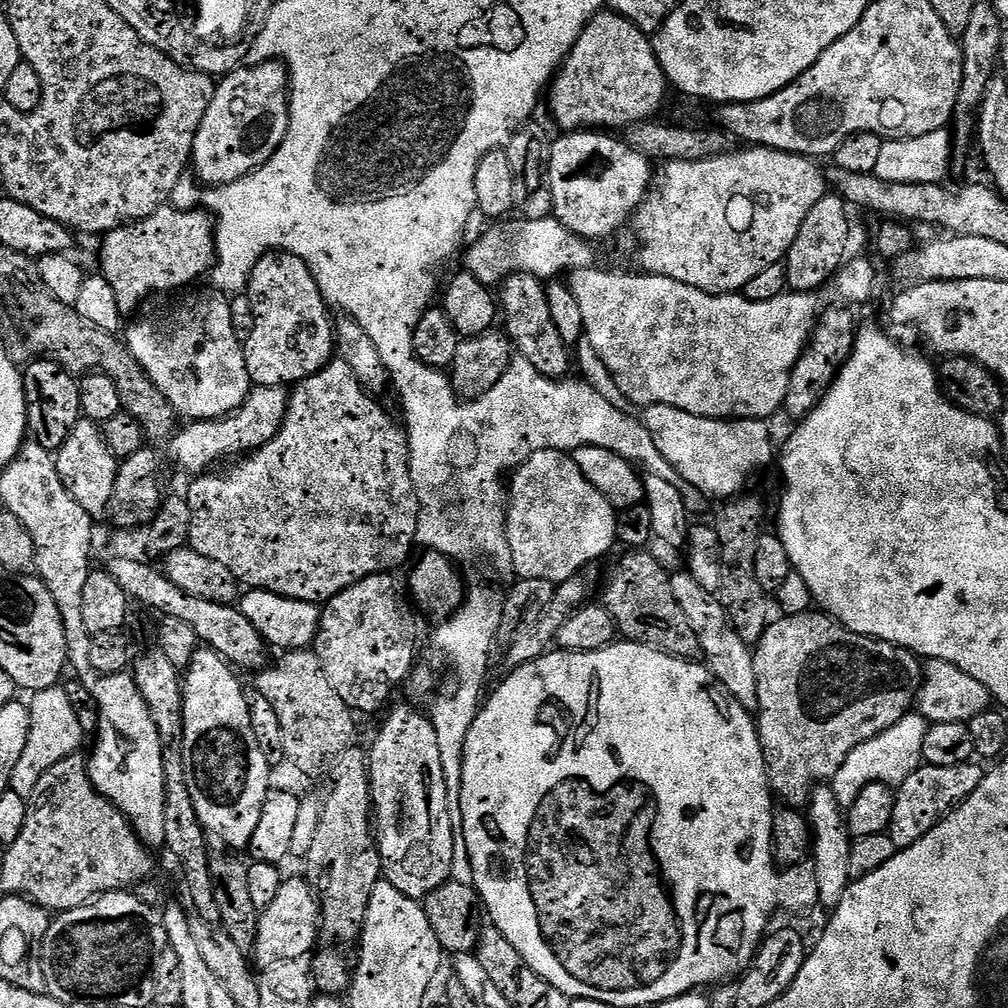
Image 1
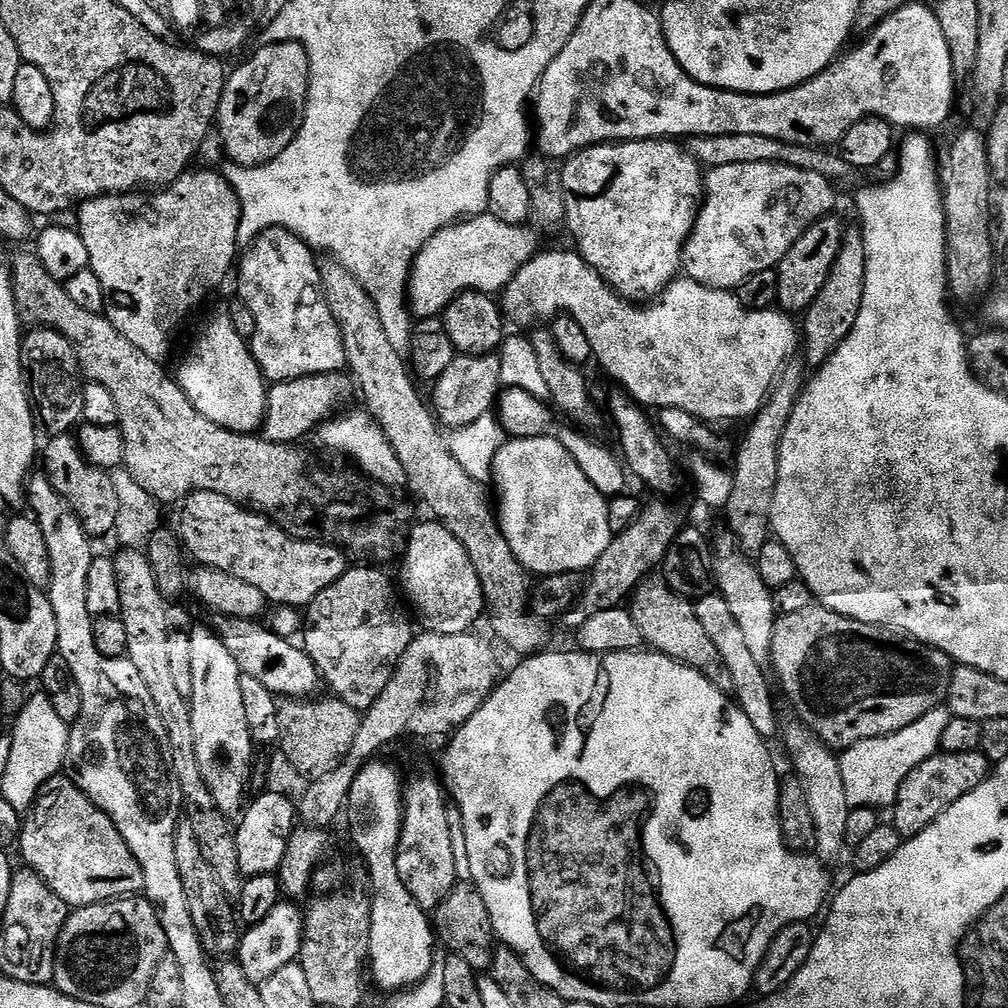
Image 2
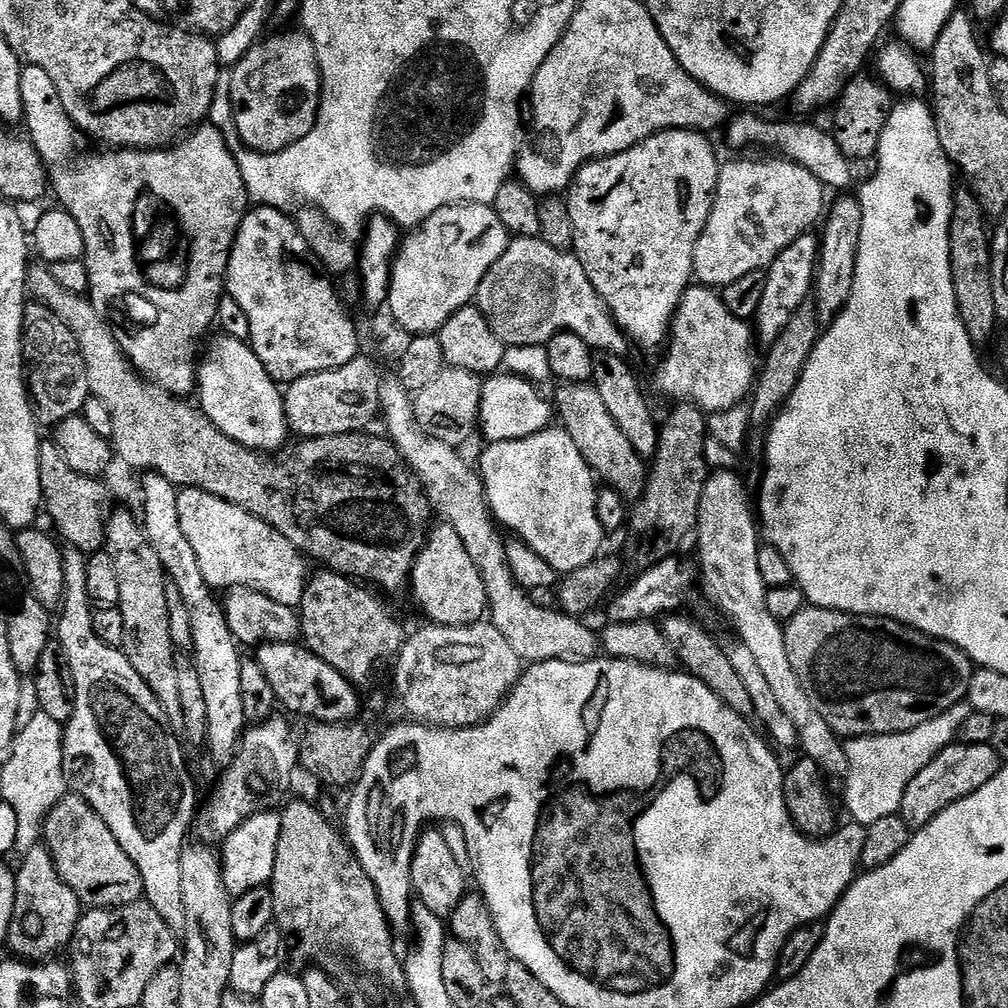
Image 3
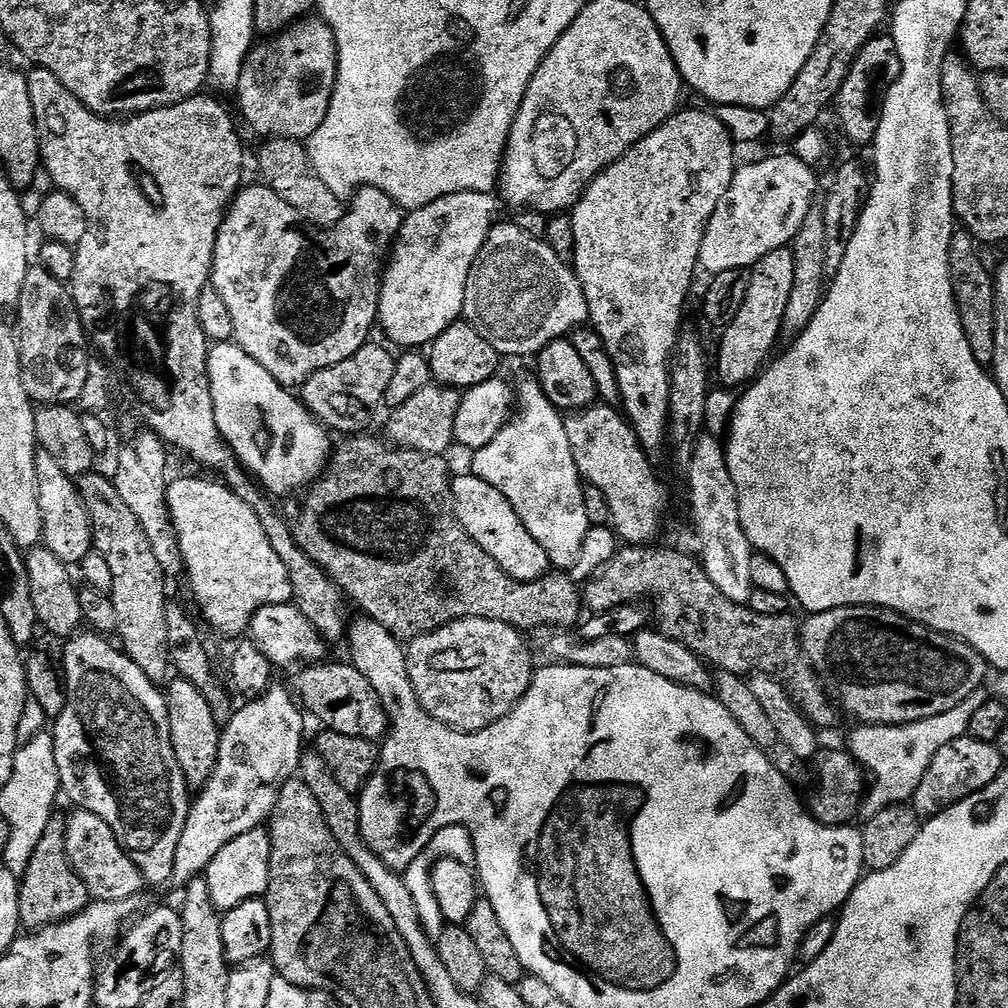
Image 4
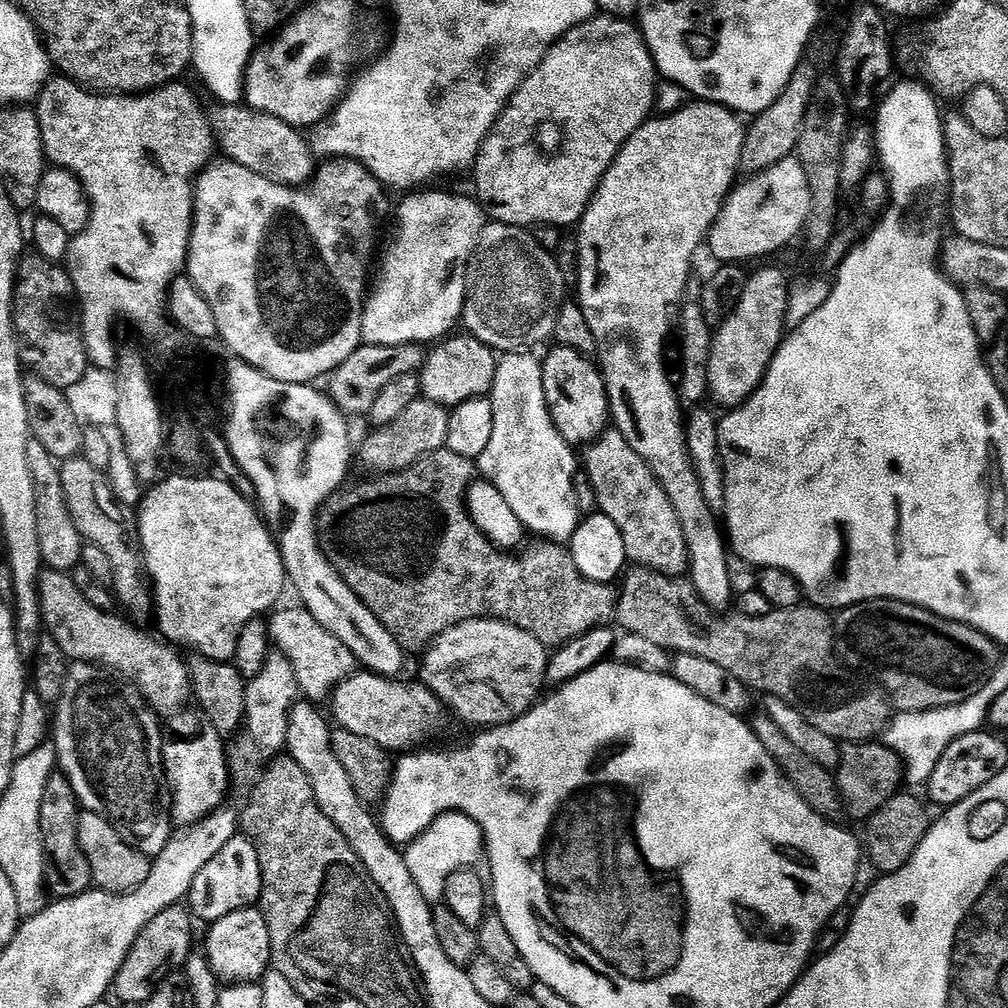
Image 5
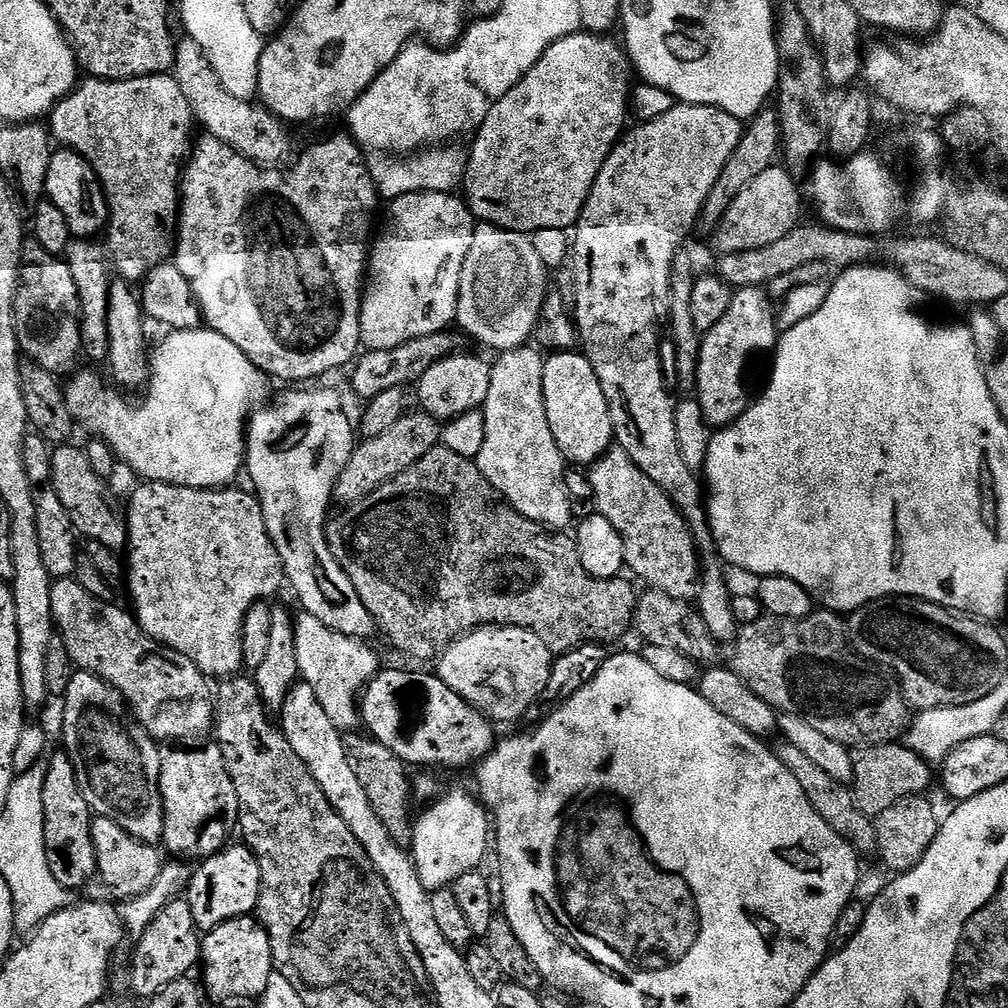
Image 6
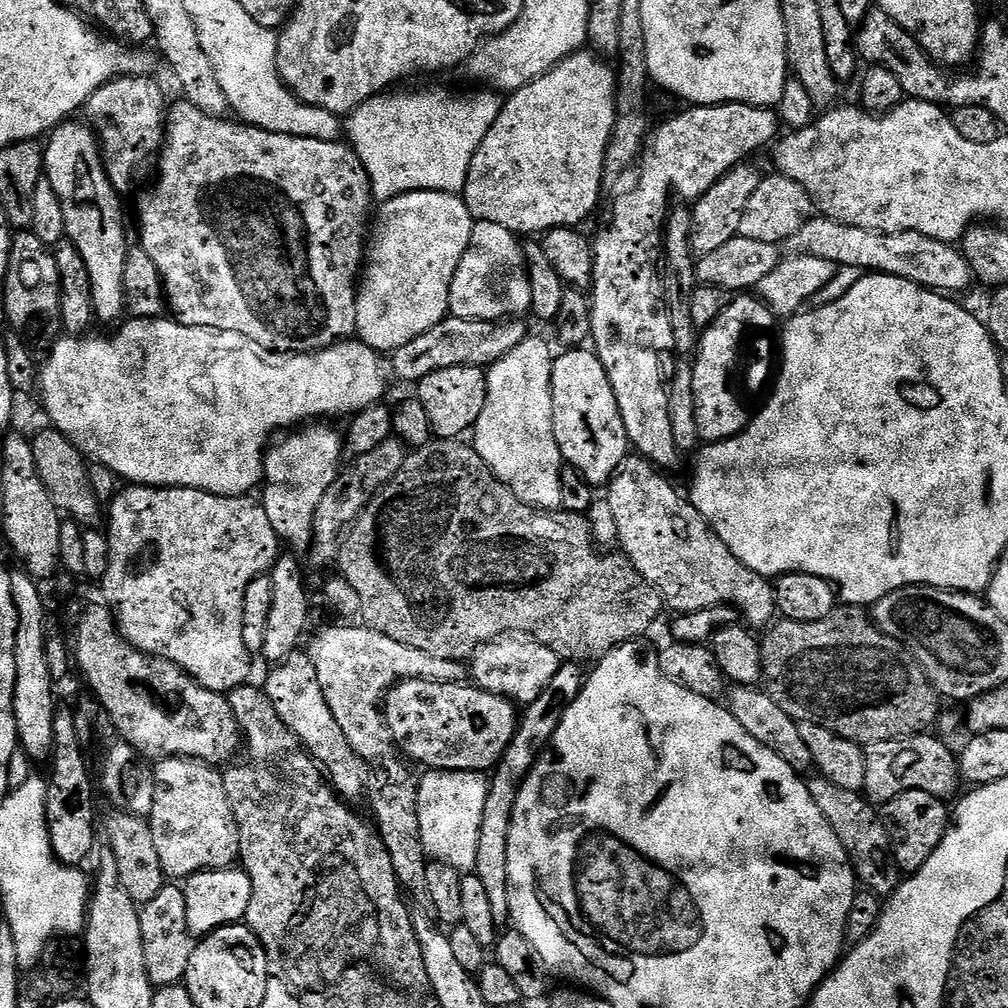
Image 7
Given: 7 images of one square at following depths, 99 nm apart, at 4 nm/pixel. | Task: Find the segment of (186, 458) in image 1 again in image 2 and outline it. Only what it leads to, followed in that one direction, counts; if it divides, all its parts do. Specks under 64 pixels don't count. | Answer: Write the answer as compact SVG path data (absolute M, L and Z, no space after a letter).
M327 372L293 380L278 380L268 388L262 435L275 444L296 444L303 436L311 437L326 420L341 411L340 403L354 396L354 381L344 372Z

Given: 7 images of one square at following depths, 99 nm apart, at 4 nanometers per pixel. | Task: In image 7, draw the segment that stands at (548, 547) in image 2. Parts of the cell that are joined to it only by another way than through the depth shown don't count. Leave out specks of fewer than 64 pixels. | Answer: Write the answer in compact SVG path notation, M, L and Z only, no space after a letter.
M535 334L529 335L506 358L487 369L486 406L474 429L474 447L486 466L522 502L537 510L556 510L562 502L564 456L554 438L552 361L554 351Z

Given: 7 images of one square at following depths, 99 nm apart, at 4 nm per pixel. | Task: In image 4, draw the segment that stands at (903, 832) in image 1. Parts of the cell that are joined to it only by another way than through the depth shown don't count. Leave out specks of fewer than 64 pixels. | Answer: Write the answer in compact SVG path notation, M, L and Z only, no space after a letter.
M970 735L958 738L934 754L934 762L930 762L930 770L922 774L922 782L918 782L918 790L912 795L910 807L921 818L937 816L944 809L970 798L970 794L986 790L986 786L998 778L1005 766L1006 757L998 754L995 743L978 742L978 738Z

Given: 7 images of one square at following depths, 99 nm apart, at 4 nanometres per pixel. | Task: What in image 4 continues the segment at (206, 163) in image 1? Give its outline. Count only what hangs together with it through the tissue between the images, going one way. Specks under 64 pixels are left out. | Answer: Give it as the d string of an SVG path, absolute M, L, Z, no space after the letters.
M301 18L295 24L284 29L283 32L273 35L265 44L257 43L249 52L248 57L240 65L240 75L236 77L236 86L234 96L240 99L240 112L244 115L244 120L257 132L258 135L264 136L260 138L275 138L278 140L295 140L297 142L307 141L308 137L314 134L314 130L318 130L318 126L326 118L328 113L328 103L332 97L332 88L336 85L336 39L330 30L330 26L323 18Z

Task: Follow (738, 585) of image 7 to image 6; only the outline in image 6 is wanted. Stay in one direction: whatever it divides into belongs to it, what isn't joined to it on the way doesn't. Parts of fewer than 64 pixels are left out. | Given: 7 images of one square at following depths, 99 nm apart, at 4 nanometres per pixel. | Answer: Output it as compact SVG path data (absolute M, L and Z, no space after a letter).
M619 446L609 448L606 455L601 456L595 464L591 465L590 475L596 495L595 511L604 513L606 518L620 531L625 542L624 562L629 569L632 567L633 574L631 573L631 575L633 577L641 576L648 583L645 585L658 587L679 600L695 597L698 592L698 577L702 572L701 565L699 563L696 565L698 548L694 543L688 521L677 508L675 500L669 496L667 488L655 475L647 476L640 469L639 462L626 449L619 448Z

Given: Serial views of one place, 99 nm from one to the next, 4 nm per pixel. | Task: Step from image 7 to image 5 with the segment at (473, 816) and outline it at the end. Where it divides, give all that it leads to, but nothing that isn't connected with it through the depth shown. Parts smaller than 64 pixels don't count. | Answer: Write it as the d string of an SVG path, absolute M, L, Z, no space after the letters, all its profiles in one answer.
M447 812L403 849L404 861L410 870L414 886L427 904L437 905L443 901L446 882L450 874L472 870L485 855L484 835L472 818L461 812Z

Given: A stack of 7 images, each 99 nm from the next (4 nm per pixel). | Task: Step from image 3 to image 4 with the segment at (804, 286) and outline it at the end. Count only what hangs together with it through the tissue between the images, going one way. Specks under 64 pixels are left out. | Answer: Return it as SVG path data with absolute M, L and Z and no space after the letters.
M791 247L779 248L762 258L751 269L752 281L746 302L738 310L738 318L723 329L724 353L720 356L720 380L728 388L743 389L751 385L765 371L772 347L781 339L782 318L786 314L786 302L794 290L794 254Z

